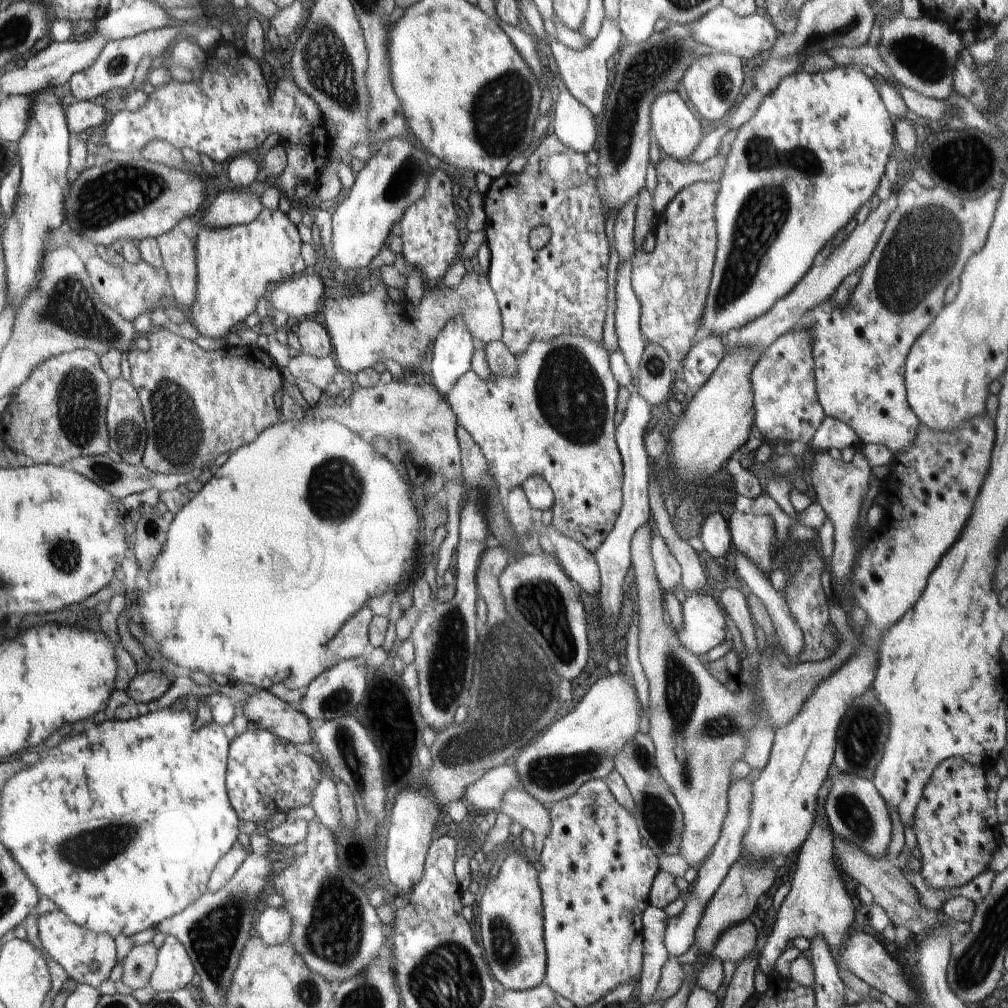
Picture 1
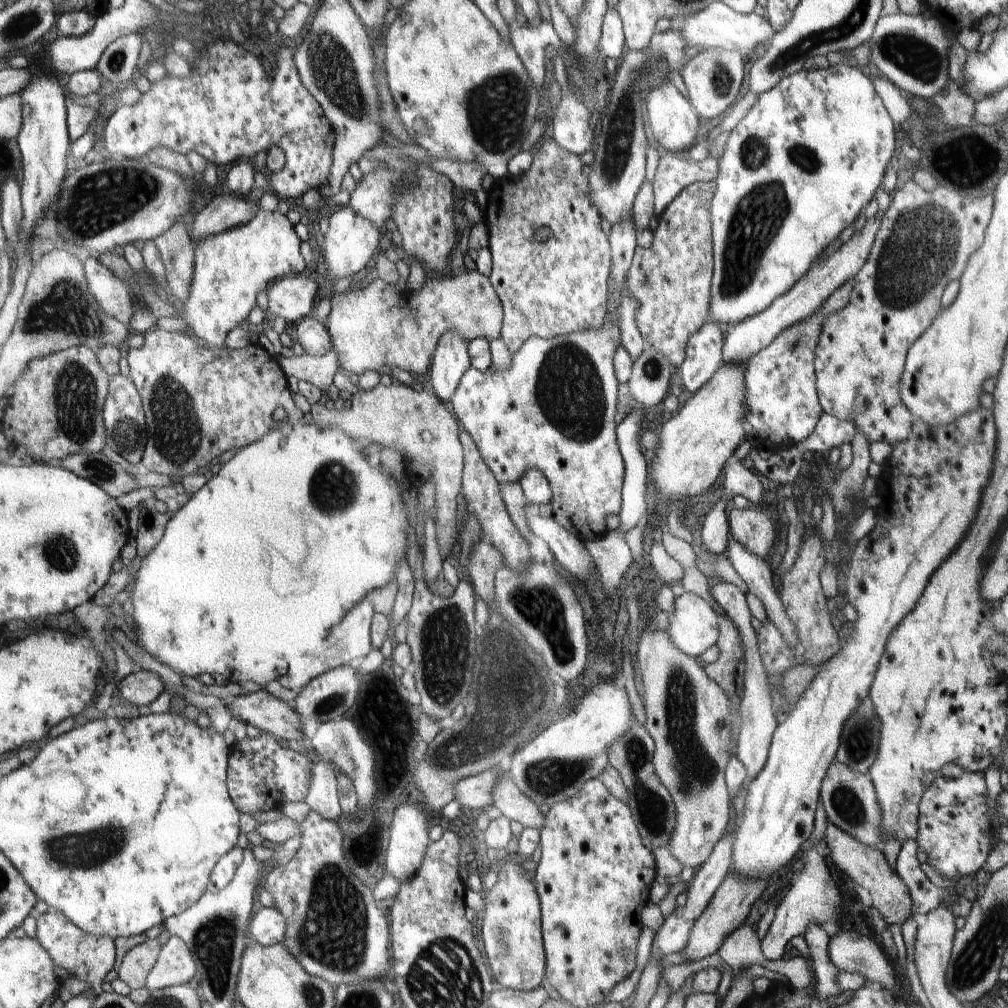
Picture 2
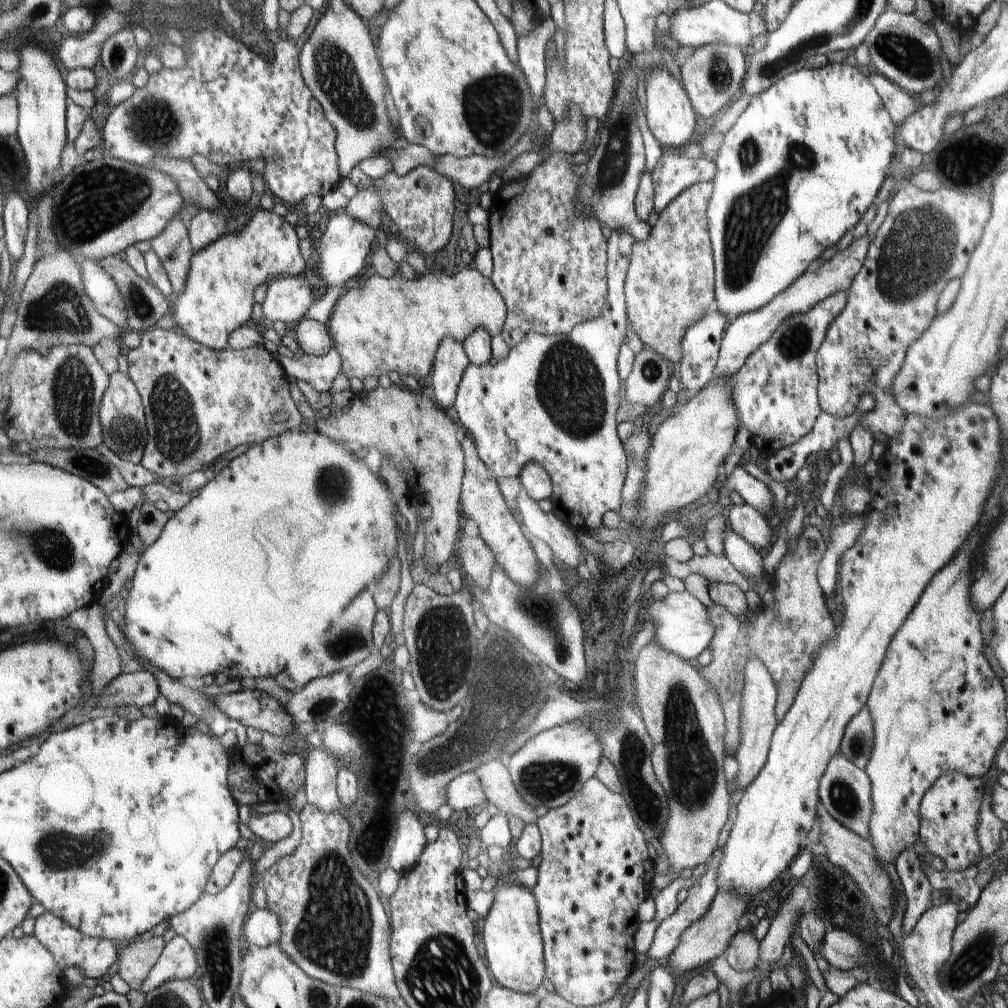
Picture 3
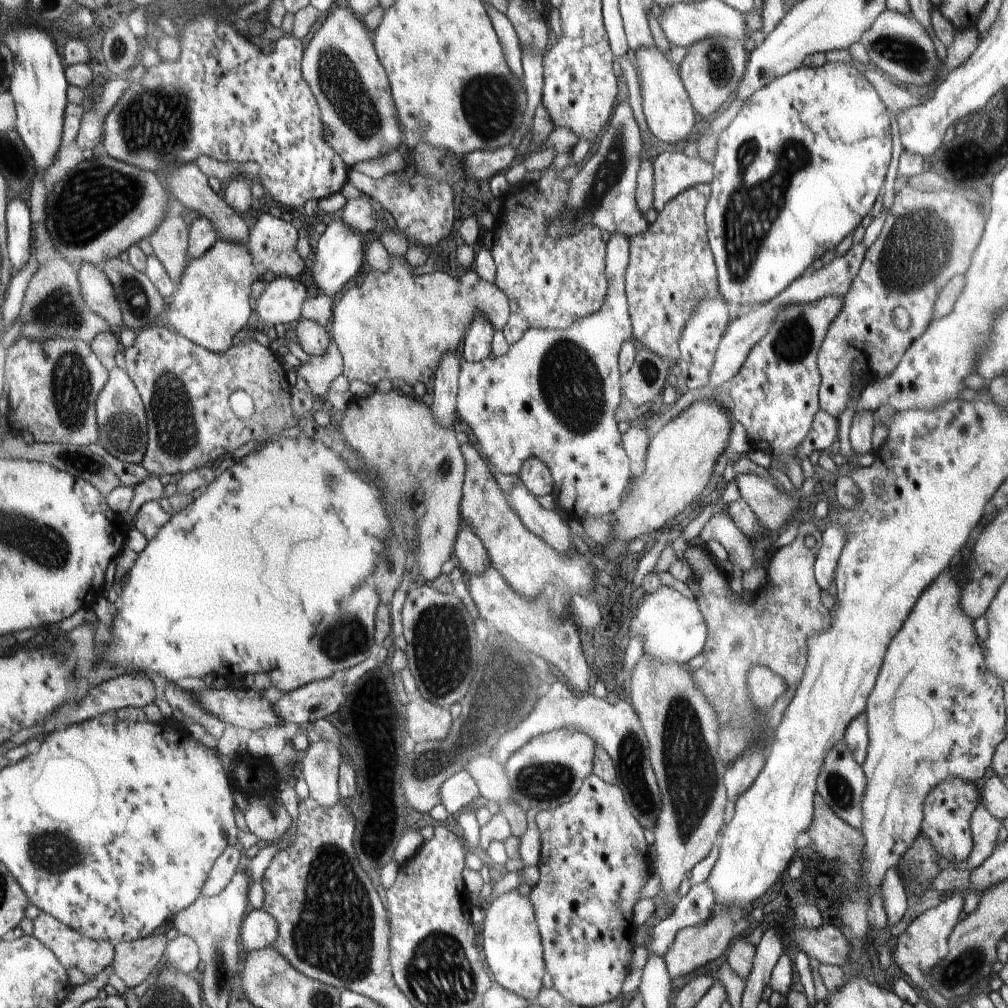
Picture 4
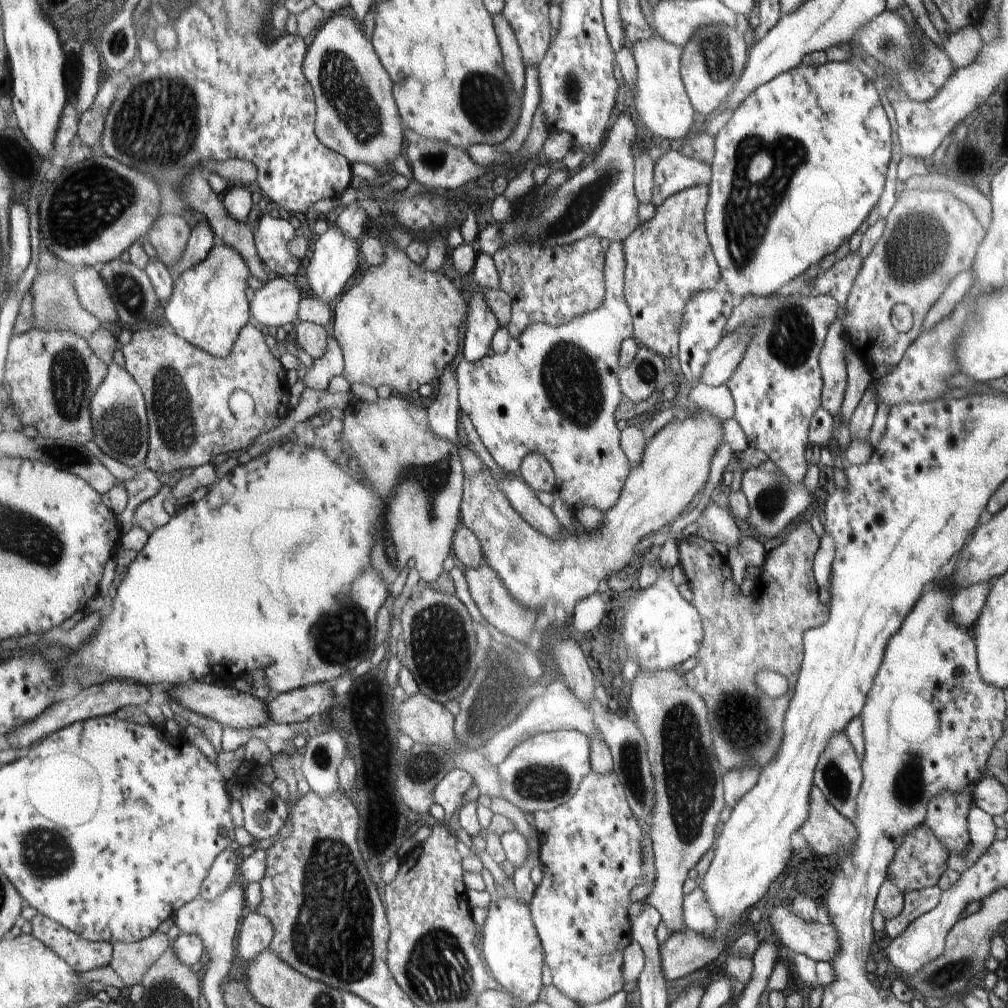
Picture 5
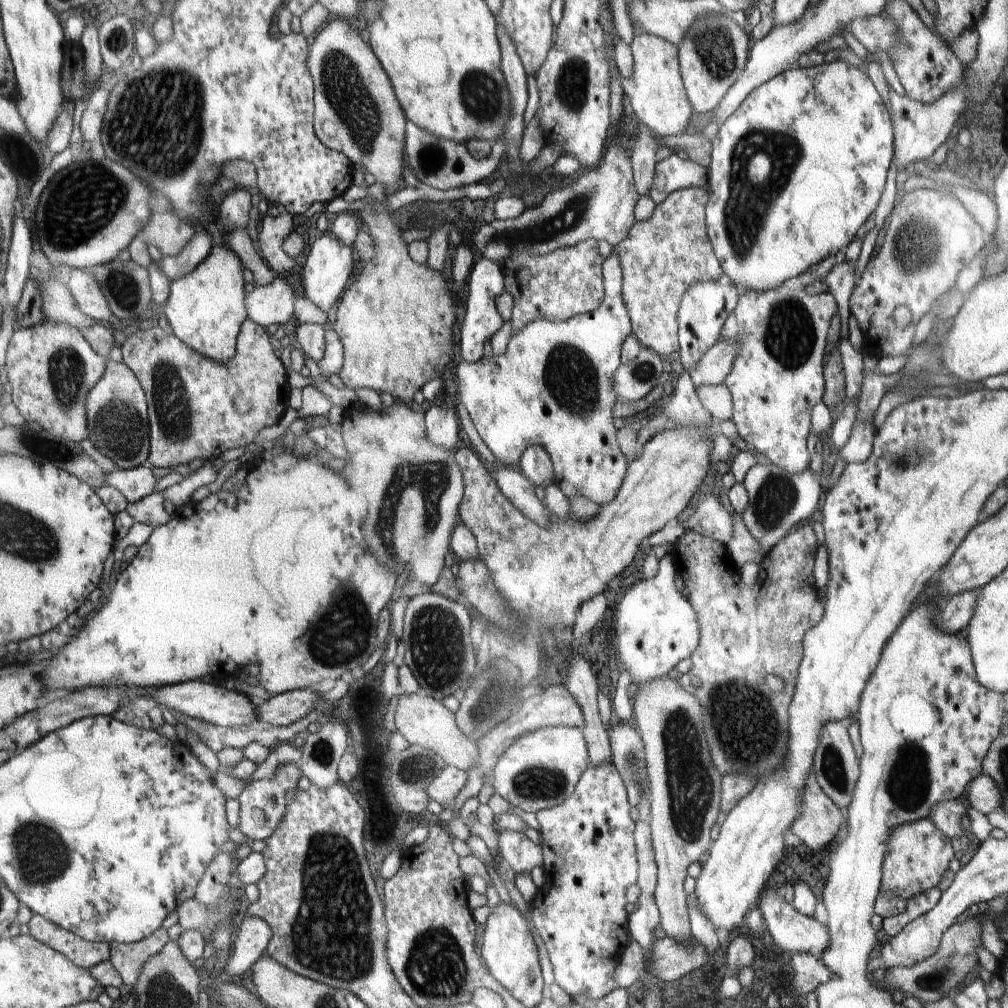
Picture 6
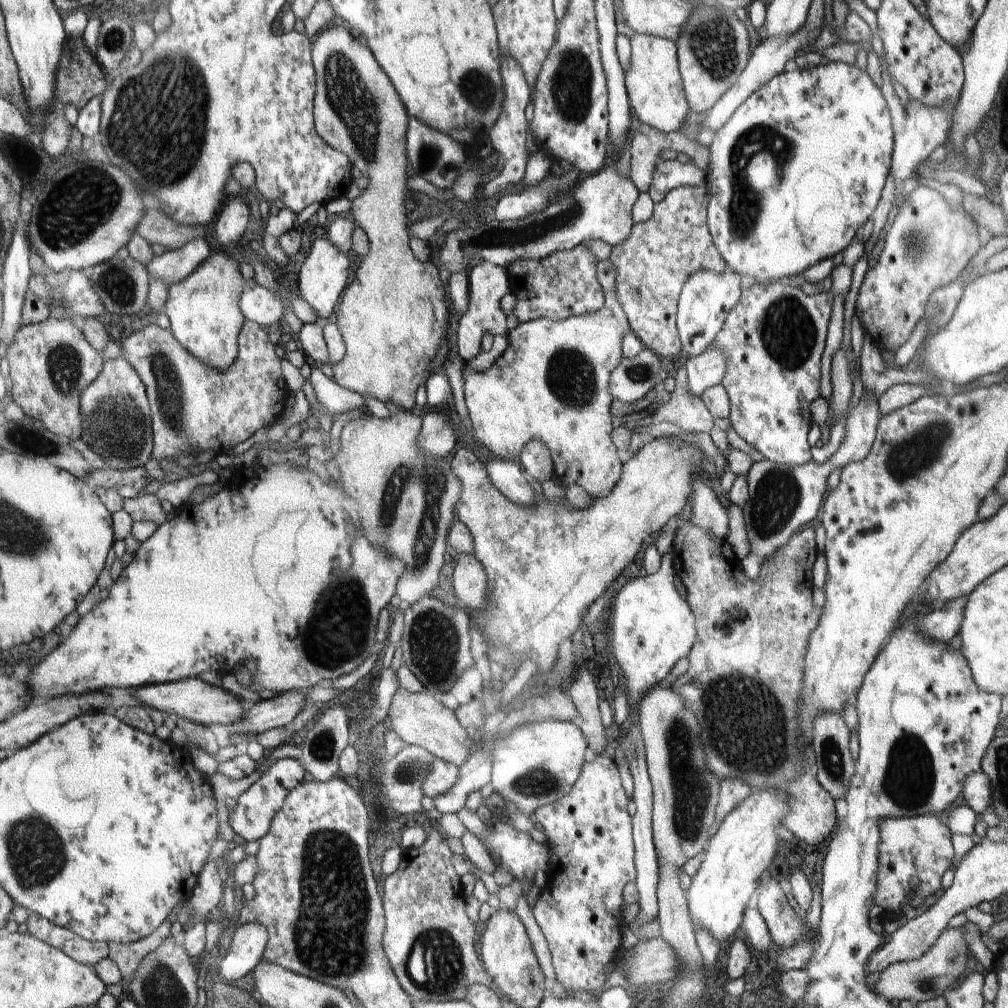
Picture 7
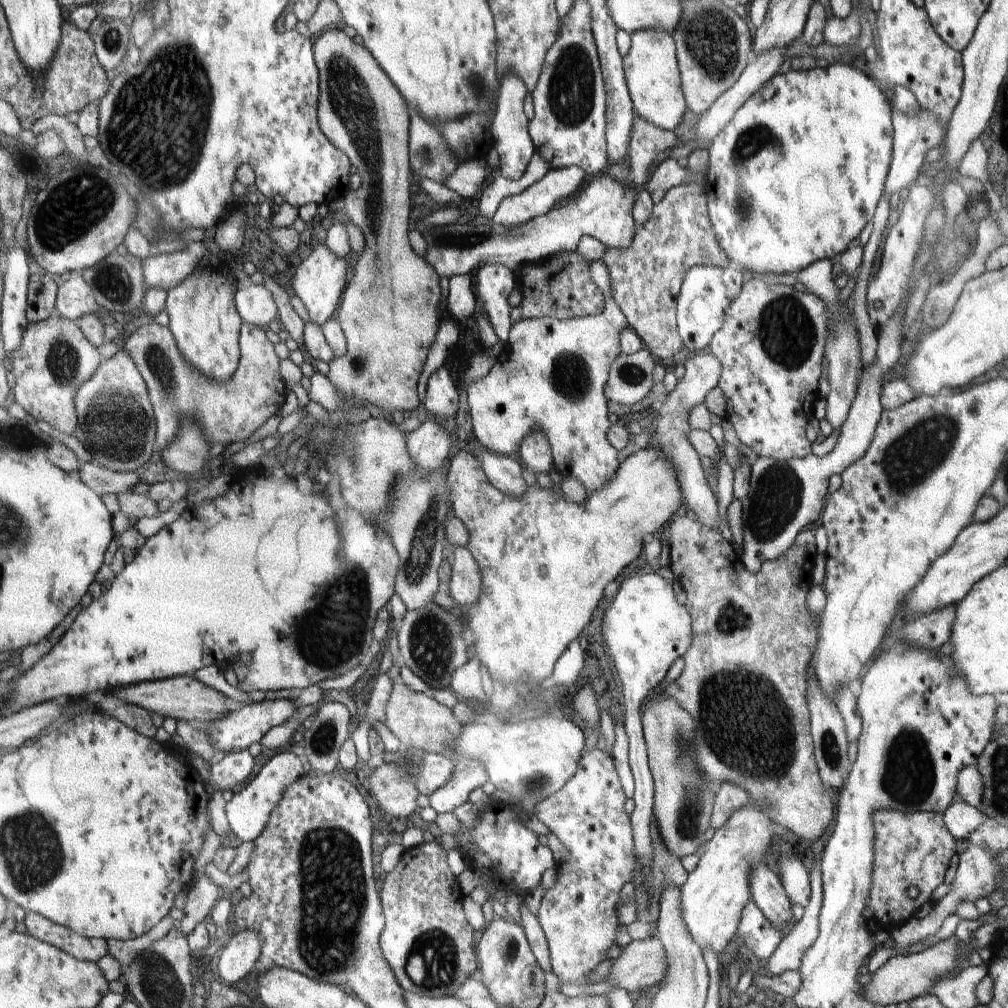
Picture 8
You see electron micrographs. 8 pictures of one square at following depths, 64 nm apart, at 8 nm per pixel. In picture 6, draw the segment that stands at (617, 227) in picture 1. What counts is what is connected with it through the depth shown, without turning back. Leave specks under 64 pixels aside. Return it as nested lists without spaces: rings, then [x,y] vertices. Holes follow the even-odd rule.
[[[615,253],[608,254],[602,264],[601,270],[605,296],[600,308],[584,315],[574,316],[573,318],[563,322],[552,323],[549,321],[538,320],[529,323],[520,333],[513,335],[510,338],[504,355],[493,355],[489,358],[484,357],[476,363],[462,361],[458,368],[456,368],[456,380],[458,381],[457,394],[459,402],[464,406],[464,408],[466,408],[474,427],[478,432],[479,438],[484,442],[484,444],[486,444],[489,452],[492,452],[495,460],[500,465],[518,467],[524,450],[539,445],[551,459],[555,475],[554,483],[558,488],[560,488],[562,493],[566,495],[566,498],[572,499],[576,496],[584,496],[587,500],[600,506],[611,504],[616,499],[629,466],[627,459],[624,457],[624,454],[620,451],[617,444],[617,429],[614,427],[614,417],[612,412],[617,399],[619,398],[613,385],[615,384],[615,371],[623,364],[621,360],[621,347],[628,339],[628,336],[632,335],[631,319],[628,317],[628,312],[622,299],[623,275],[618,256]]]

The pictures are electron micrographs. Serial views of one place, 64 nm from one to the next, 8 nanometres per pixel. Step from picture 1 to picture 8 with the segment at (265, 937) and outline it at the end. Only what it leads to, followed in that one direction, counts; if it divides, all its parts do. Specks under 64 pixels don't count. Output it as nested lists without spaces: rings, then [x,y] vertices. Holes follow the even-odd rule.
[[[252,930],[231,932],[231,940],[222,947],[218,960],[218,974],[233,986],[254,971],[260,957],[260,936]]]

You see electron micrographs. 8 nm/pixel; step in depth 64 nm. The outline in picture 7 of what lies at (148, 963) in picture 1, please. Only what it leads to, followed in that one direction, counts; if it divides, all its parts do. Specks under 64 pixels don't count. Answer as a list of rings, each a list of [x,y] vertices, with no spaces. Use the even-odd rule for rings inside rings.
[[[167,919],[156,928],[152,934],[138,940],[137,942],[130,942],[129,944],[118,943],[110,941],[107,946],[109,947],[109,958],[118,966],[118,970],[122,973],[122,982],[130,983],[134,978],[137,965],[140,960],[156,950],[166,938],[170,935],[172,922]]]

